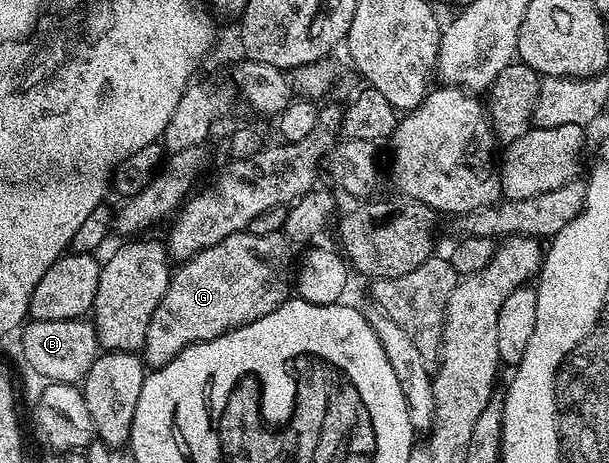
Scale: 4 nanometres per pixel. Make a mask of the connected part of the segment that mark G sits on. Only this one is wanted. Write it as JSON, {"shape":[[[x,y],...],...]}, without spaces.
{"shape":[[[245,230],[217,241],[217,245],[209,245],[209,249],[201,249],[201,253],[197,253],[192,259],[182,260],[174,268],[165,289],[165,297],[161,297],[161,305],[153,309],[153,317],[149,321],[149,329],[145,332],[141,348],[144,364],[151,369],[169,365],[169,361],[173,361],[173,357],[177,357],[177,353],[185,348],[224,335],[234,327],[257,321],[257,317],[265,317],[265,313],[273,313],[273,309],[286,303],[293,291],[291,250],[291,240],[282,233],[255,235]]]}

